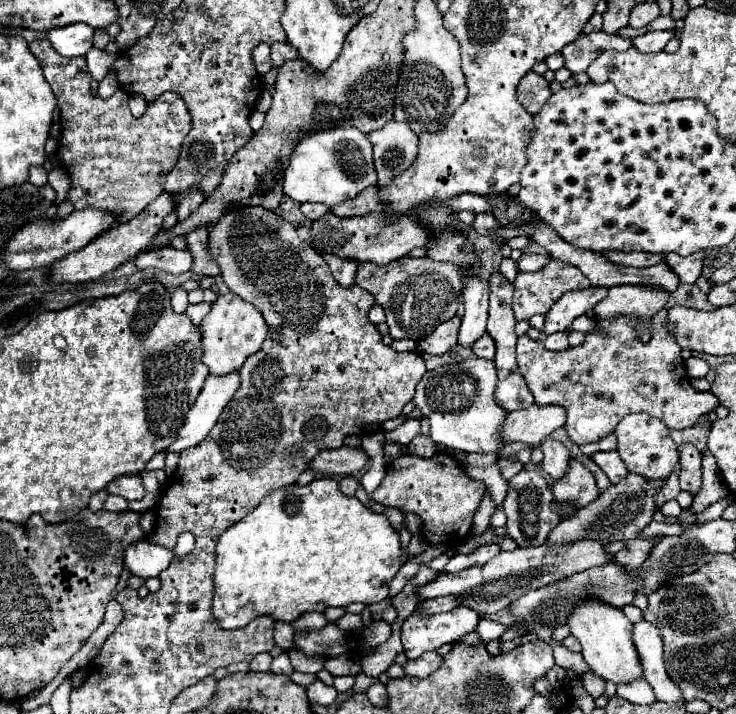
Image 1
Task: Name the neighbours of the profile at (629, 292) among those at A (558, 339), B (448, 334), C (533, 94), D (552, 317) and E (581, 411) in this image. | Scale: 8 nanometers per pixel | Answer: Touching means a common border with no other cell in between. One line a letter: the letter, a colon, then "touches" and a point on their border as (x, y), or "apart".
A: apart
B: apart
C: apart
D: touches (602, 299)
E: touches (620, 315)

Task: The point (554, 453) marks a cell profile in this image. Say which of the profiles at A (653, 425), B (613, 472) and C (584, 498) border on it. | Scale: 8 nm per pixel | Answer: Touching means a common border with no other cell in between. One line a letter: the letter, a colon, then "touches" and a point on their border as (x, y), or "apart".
A: apart
B: apart
C: touches (565, 470)

